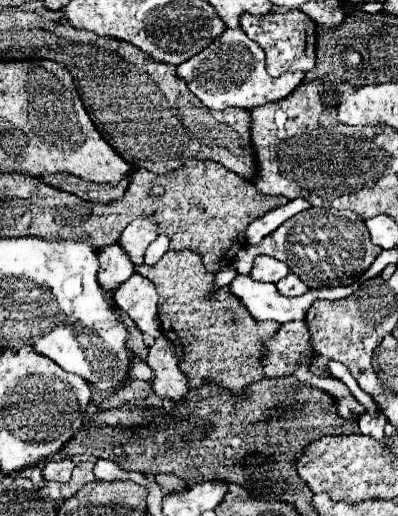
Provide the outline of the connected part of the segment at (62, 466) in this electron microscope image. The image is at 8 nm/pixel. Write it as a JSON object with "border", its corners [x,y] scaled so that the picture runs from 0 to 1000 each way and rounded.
{"border":[[[163,888],[148,895],[118,895],[108,903],[108,926],[138,930],[138,934],[168,934],[178,926],[183,907],[188,907],[188,895],[178,888]]]}

